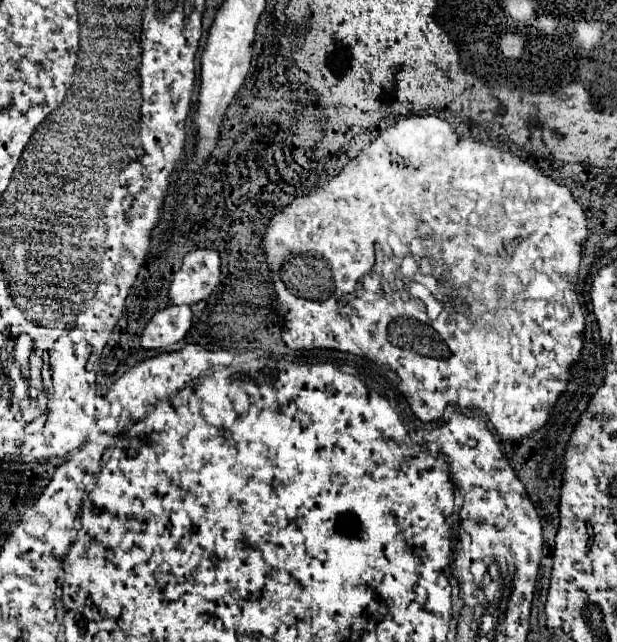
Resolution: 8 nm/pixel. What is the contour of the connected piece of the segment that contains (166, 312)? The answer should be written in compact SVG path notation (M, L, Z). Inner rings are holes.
M168 306L152 316L144 334L142 348L146 350L168 350L174 342L182 340L192 326L190 306Z

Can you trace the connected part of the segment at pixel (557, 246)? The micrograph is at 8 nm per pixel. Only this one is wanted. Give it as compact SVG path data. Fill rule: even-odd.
M428 114L428 116L410 116L398 120L396 124L386 128L368 148L364 148L360 156L352 164L348 164L336 178L332 178L324 186L314 188L308 196L296 198L290 206L286 206L278 216L270 220L268 232L264 234L262 240L262 248L266 252L272 270L278 308L282 308L284 312L282 340L286 342L288 348L292 350L332 348L340 352L352 352L356 356L372 360L380 368L394 370L398 376L396 378L398 390L406 396L412 412L420 420L432 422L442 418L448 404L456 404L460 408L480 408L488 414L490 422L504 440L520 440L530 436L548 420L554 402L566 390L570 374L568 370L578 360L582 350L584 314L580 310L576 282L580 266L580 246L586 234L588 234L586 212L580 208L580 204L572 198L572 194L564 186L540 174L540 170L532 168L528 162L522 162L512 152L480 144L472 138L460 138L446 120L438 118L436 114ZM346 294L350 294L350 308L348 304L342 302L342 296Z

